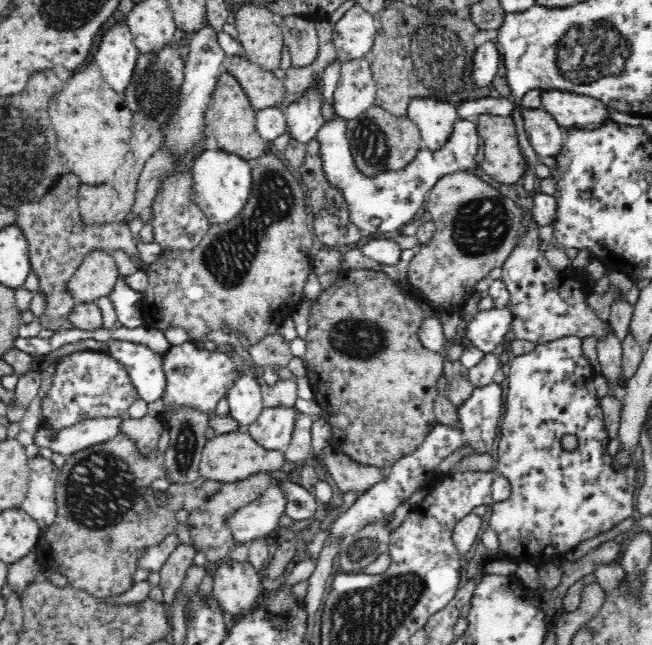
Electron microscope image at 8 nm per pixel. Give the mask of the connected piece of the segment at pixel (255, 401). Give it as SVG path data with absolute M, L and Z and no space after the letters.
M244 373L234 380L233 387L227 392L230 414L242 426L250 426L258 419L263 405L261 385L254 375Z

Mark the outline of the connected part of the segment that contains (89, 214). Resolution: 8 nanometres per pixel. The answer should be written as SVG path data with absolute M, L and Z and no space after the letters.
M166 43L157 51L143 52L137 56L134 76L126 86L126 92L123 95L125 105L131 110L132 115L129 149L124 161L113 172L110 180L99 185L80 184L77 192L81 200L79 211L82 212L82 219L86 220L87 224L121 223L132 212L136 204L138 180L145 162L164 146L164 140L166 140L164 130L168 128L170 120L174 118L180 106L185 80L184 64L184 60L172 43Z

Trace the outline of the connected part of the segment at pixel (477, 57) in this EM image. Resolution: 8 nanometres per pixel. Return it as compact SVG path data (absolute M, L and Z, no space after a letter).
M487 41L473 52L470 79L476 88L489 86L496 77L496 71L502 65L496 43Z

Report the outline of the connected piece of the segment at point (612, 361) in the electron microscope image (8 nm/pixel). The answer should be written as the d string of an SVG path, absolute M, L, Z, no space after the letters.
M614 329L608 331L596 341L596 352L599 358L600 374L609 378L611 385L616 382L618 374L622 371L622 345Z

